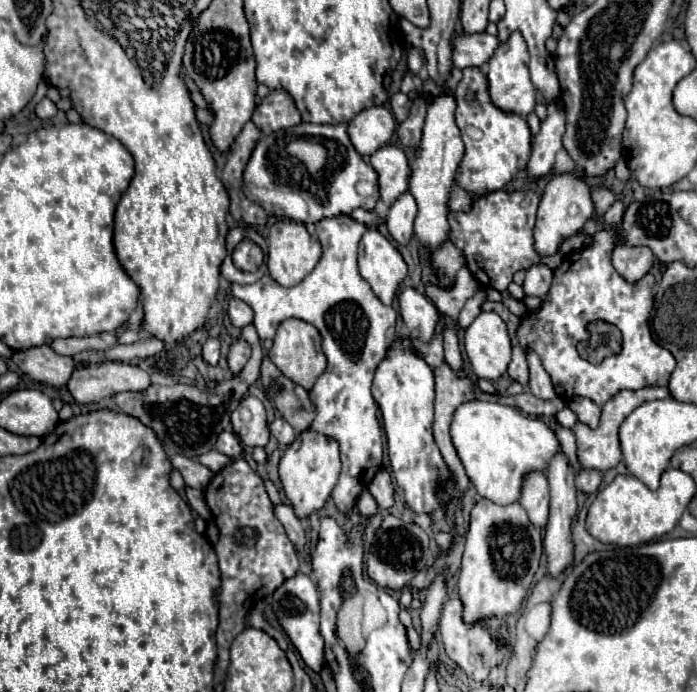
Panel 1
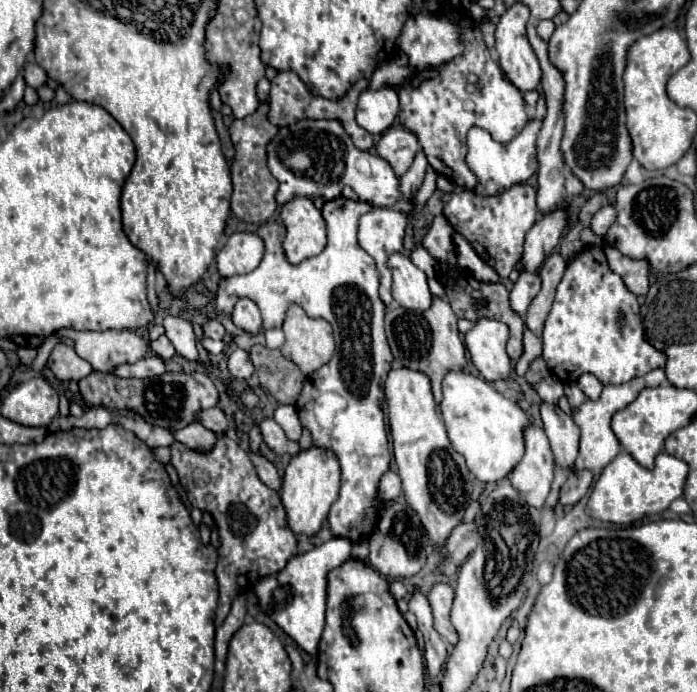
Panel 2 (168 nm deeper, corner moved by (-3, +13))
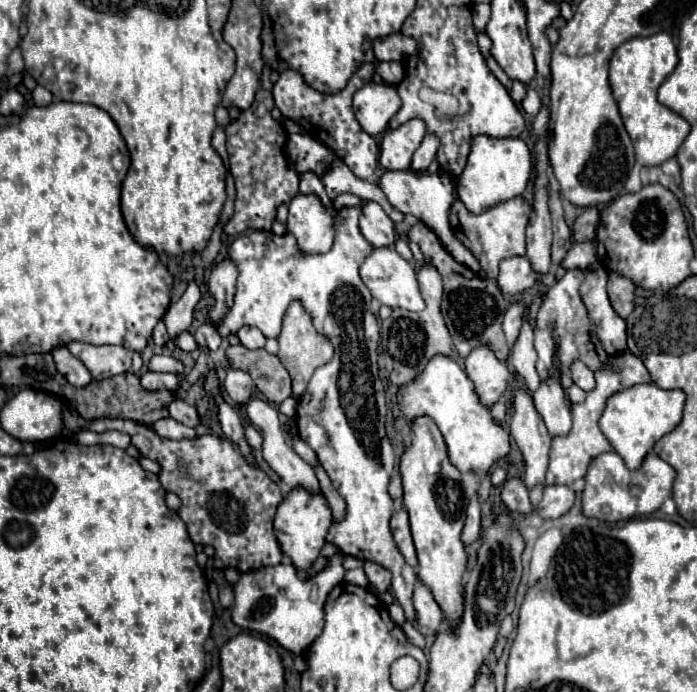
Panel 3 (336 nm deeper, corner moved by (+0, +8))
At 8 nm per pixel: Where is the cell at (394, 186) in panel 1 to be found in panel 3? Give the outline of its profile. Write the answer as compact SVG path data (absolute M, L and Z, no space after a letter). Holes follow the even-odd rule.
M410 119L398 129L390 129L380 143L380 165L384 169L410 169L412 153L418 149L426 135L422 119Z

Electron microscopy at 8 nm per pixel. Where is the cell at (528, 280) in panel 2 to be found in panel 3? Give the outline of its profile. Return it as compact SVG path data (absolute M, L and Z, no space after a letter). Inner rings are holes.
M514 301L506 315L504 315L504 333L506 333L506 339L512 347L512 343L516 341L518 333L520 333L520 327L522 327L522 321L524 321L524 313L526 313L526 305L524 301Z

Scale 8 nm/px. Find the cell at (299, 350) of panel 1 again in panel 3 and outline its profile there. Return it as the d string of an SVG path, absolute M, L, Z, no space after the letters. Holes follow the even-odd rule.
M298 301L290 303L290 307L288 307L286 315L284 315L284 325L282 325L282 333L280 333L278 341L280 341L278 357L280 357L282 365L288 369L290 377L292 377L292 393L294 393L294 397L300 397L300 395L304 393L304 389L306 389L306 385L308 385L312 373L314 373L320 365L324 365L324 363L328 363L328 361L332 359L334 347L332 347L332 343L330 343L328 337L320 335L320 333L312 327L310 315L302 309L302 305L300 305Z

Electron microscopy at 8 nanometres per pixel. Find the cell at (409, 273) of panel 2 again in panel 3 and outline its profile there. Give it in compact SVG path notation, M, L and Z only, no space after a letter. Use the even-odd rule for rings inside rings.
M382 247L382 249L374 249L362 263L360 267L360 277L366 283L366 287L370 289L372 297L378 299L382 305L388 305L392 309L408 309L408 311L422 311L424 307L424 299L420 295L418 289L418 281L416 281L416 271L412 269L412 265L402 259L394 247Z

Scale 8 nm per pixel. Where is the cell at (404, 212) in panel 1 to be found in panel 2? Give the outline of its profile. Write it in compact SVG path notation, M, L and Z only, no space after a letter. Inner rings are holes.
M423 150L417 152L411 168L401 176L401 192L403 196L415 196L423 178L425 178L425 170L427 170L429 162L427 162L427 156Z

